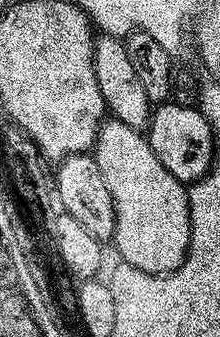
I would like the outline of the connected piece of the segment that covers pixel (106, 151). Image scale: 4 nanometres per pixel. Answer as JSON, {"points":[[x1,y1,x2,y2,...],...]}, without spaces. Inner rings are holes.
{"points":[[116,120,106,121,98,130,95,157,99,172,103,172,103,180,107,180,107,192,111,192,115,204,117,223,112,241,117,242,120,261,141,274,171,274,178,270,185,263,185,255,189,252,189,237,193,231,186,187,175,176,171,176,163,164,159,164,159,156,155,156,148,137,142,131,127,128,127,124]]}

